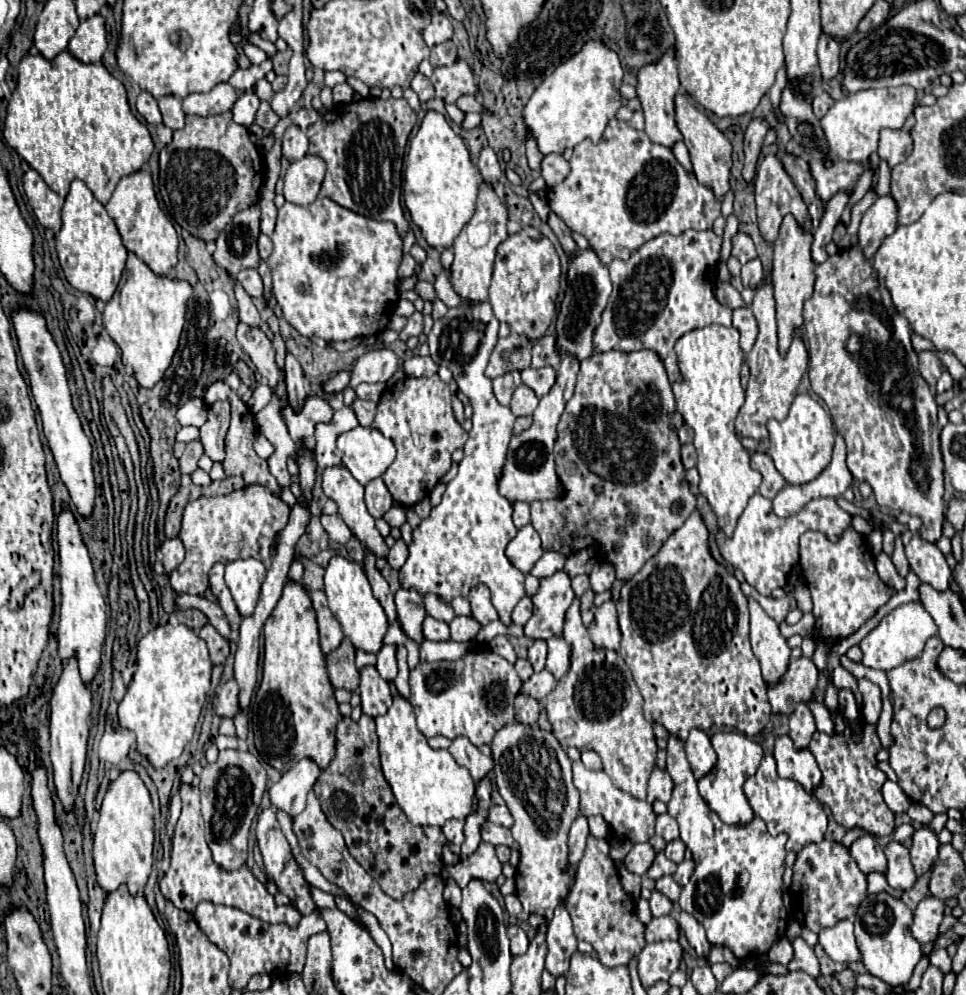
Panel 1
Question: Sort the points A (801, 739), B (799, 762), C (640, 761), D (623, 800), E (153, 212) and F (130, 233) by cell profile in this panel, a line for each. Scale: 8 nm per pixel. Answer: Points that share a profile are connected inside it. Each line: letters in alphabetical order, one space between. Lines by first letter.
A
B
C
D
E F

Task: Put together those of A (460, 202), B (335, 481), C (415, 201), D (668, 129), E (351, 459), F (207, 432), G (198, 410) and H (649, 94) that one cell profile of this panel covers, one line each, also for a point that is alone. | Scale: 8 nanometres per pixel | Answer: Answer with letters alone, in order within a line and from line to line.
A C
B
D H
E
F
G

